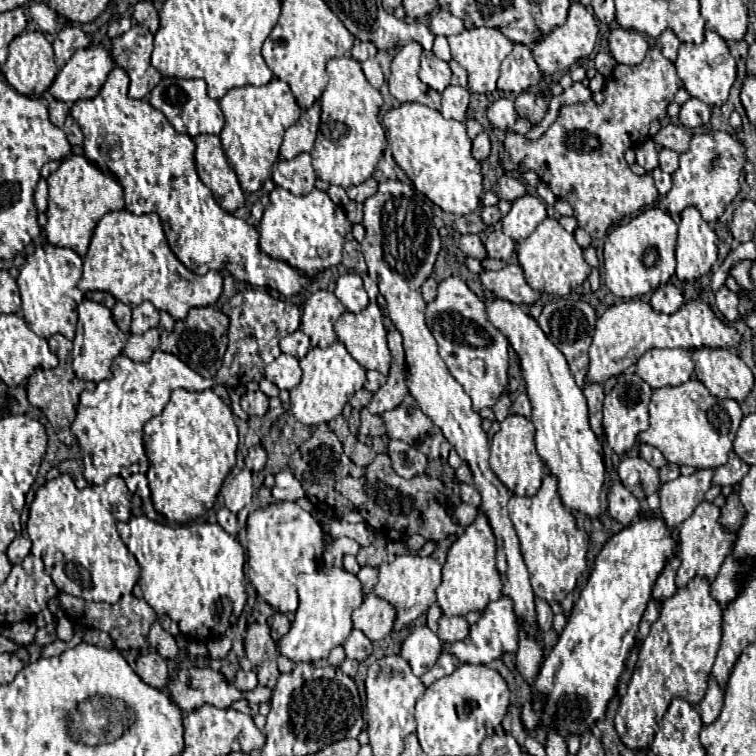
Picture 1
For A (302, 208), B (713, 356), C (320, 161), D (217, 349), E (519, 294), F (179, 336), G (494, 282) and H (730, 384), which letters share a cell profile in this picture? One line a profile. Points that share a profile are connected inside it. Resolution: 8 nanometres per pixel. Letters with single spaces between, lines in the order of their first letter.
A
B H
C
D F
E G

